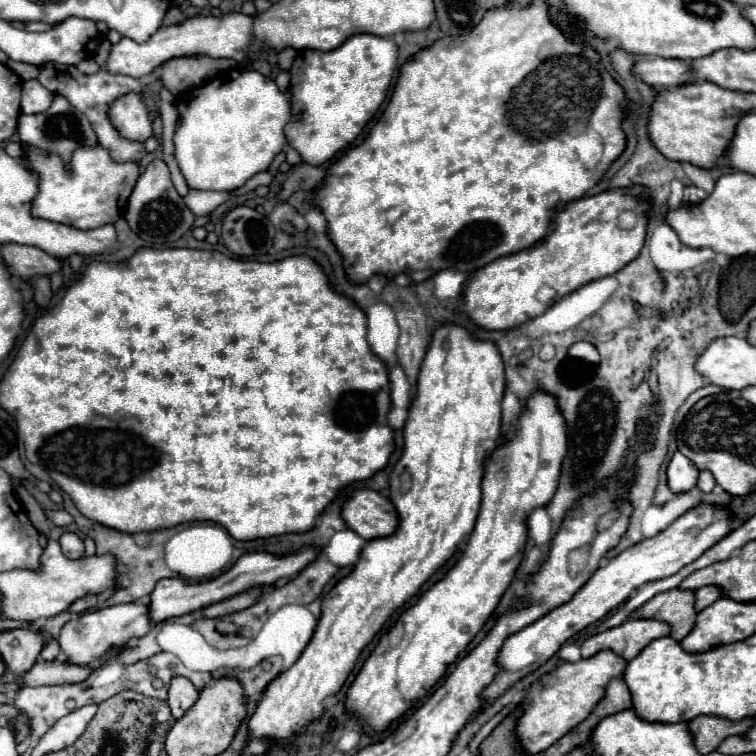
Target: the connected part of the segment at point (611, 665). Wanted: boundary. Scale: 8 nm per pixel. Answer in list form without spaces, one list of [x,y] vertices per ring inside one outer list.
[[[601,650],[591,658],[581,658],[579,662],[563,662],[557,670],[547,674],[541,684],[533,686],[521,700],[523,716],[517,722],[517,736],[521,748],[527,754],[537,754],[555,744],[563,734],[583,722],[591,710],[599,704],[599,698],[607,692],[607,682],[611,678],[623,678],[627,662],[611,650]]]

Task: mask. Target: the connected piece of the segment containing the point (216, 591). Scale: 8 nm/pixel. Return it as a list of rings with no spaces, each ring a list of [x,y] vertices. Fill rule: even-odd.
[[[305,546],[301,552],[297,554],[285,554],[285,556],[273,556],[267,552],[253,552],[253,554],[243,554],[227,572],[223,572],[221,576],[207,580],[207,582],[199,582],[199,584],[187,584],[181,578],[165,578],[159,580],[155,590],[151,592],[151,602],[149,602],[149,618],[153,624],[161,624],[169,618],[175,616],[183,616],[183,614],[191,614],[195,610],[207,608],[211,604],[223,602],[227,598],[233,598],[241,592],[247,592],[251,588],[259,588],[259,586],[275,586],[279,582],[289,580],[291,576],[299,574],[313,558],[315,558],[315,548],[313,546]]]

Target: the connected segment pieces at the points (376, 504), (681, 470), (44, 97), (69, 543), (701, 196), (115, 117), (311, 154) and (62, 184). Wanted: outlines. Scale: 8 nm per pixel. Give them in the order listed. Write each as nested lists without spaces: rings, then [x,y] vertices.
[[[357,488],[341,508],[345,524],[361,538],[381,538],[397,530],[397,512],[393,504],[379,492]]]
[[[675,452],[671,456],[667,466],[667,484],[671,492],[677,492],[677,494],[689,492],[691,488],[695,488],[697,476],[699,476],[699,470],[687,456],[683,456],[681,452]]]
[[[37,80],[23,82],[23,96],[21,96],[21,112],[23,114],[39,114],[51,106],[53,94],[41,86]]]
[[[65,532],[61,538],[59,538],[59,544],[61,544],[61,550],[67,558],[81,558],[83,556],[83,540],[73,534],[73,532]]]
[[[685,186],[685,194],[683,194],[683,202],[695,202],[695,204],[699,204],[699,202],[703,202],[707,198],[707,192],[703,190],[703,188],[699,188],[699,186]]]
[[[131,92],[119,96],[109,106],[107,116],[123,138],[135,142],[145,142],[147,138],[151,138],[151,118],[141,94]]]
[[[355,34],[345,40],[339,48],[321,52],[321,50],[303,50],[297,54],[291,66],[291,92],[293,92],[293,112],[299,114],[295,122],[287,126],[289,146],[301,154],[301,160],[319,166],[329,162],[339,150],[347,148],[365,128],[365,124],[377,114],[379,106],[387,96],[393,72],[397,66],[397,44],[391,38],[381,38],[373,34]]]
[[[25,146],[25,156],[31,162],[31,168],[39,174],[39,194],[33,200],[33,216],[61,222],[79,230],[99,228],[113,224],[127,206],[127,198],[135,188],[139,178],[139,166],[135,162],[113,162],[109,152],[103,146],[79,148],[73,152],[71,174],[65,172],[65,164],[57,154],[41,154],[35,148]]]

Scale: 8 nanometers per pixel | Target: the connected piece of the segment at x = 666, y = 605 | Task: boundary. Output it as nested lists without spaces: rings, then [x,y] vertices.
[[[673,588],[653,596],[647,604],[643,604],[633,618],[655,618],[671,624],[671,638],[683,640],[691,628],[695,626],[697,610],[695,610],[695,592]]]

